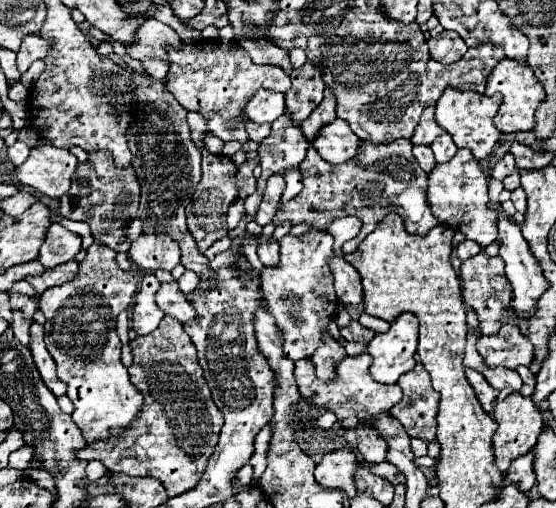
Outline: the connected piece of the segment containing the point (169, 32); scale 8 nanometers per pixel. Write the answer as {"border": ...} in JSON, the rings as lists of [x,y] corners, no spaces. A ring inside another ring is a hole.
{"border":[[[148,18],[138,30],[138,38],[134,38],[134,46],[126,46],[126,54],[136,60],[146,56],[168,60],[166,46],[182,46],[182,42],[170,26],[154,18]]]}

